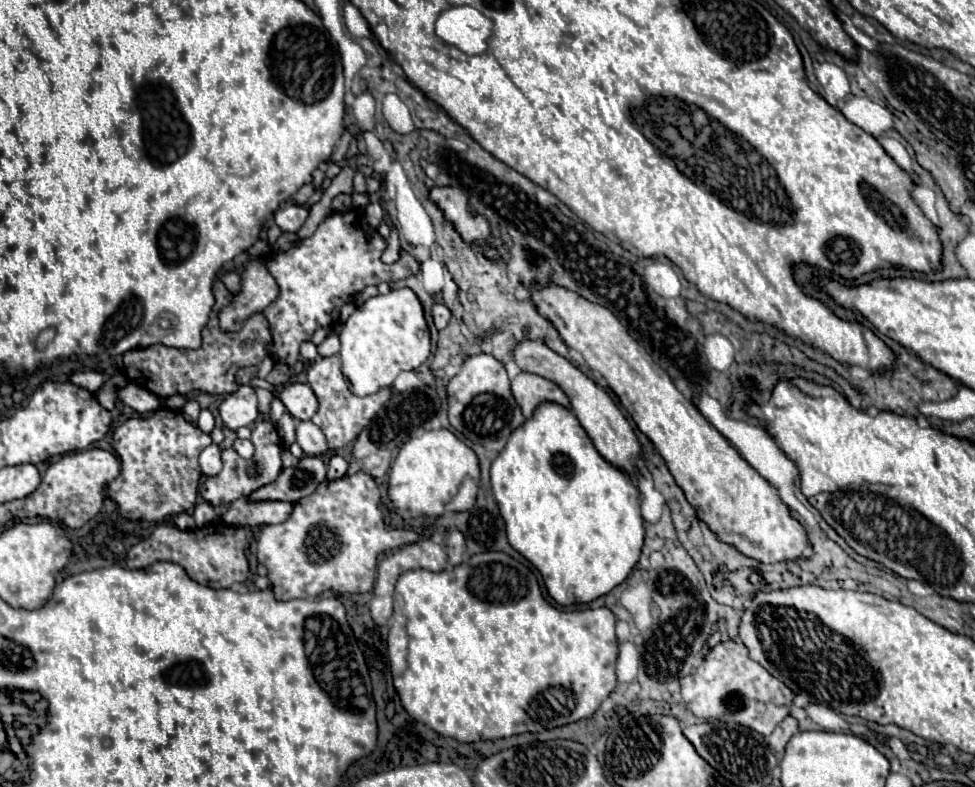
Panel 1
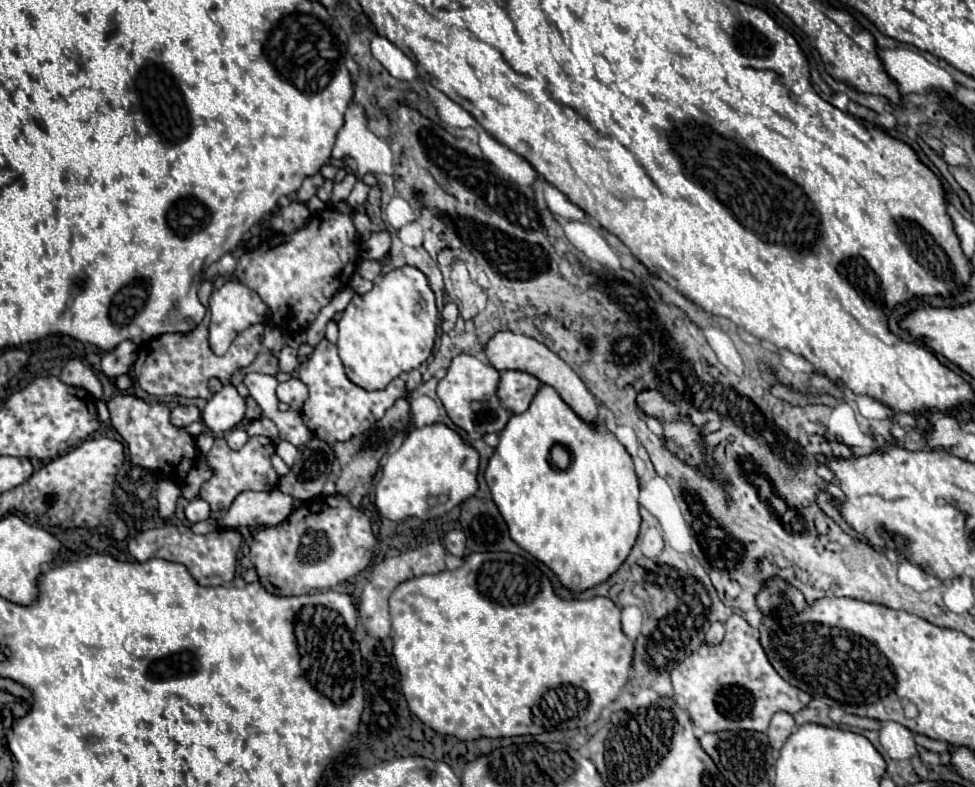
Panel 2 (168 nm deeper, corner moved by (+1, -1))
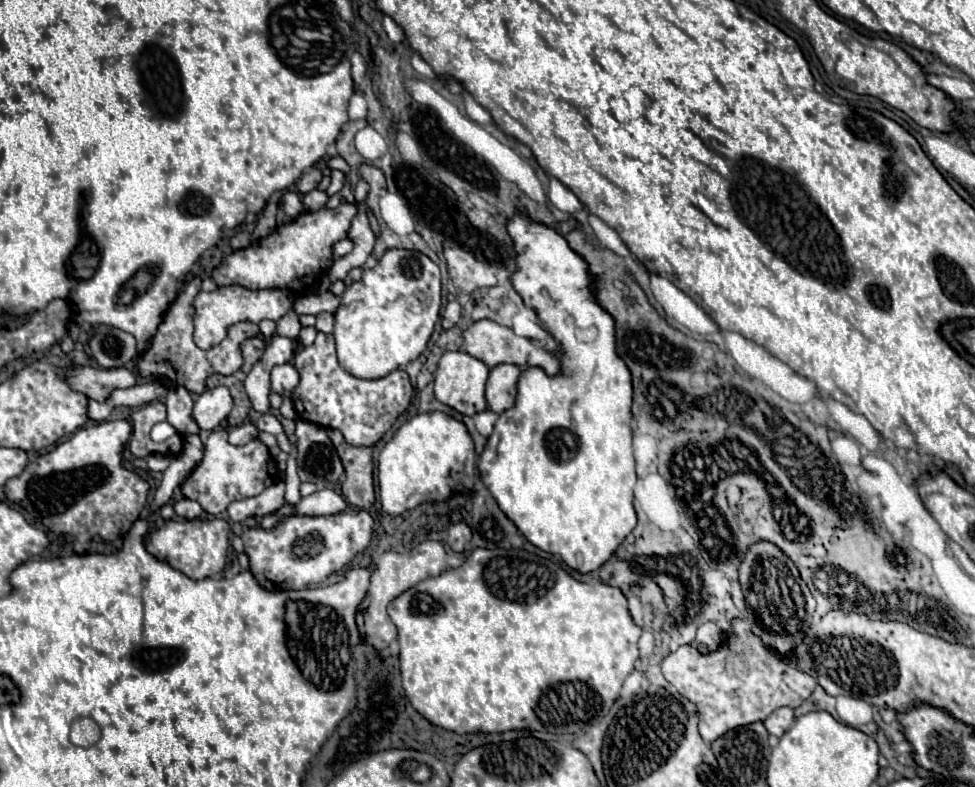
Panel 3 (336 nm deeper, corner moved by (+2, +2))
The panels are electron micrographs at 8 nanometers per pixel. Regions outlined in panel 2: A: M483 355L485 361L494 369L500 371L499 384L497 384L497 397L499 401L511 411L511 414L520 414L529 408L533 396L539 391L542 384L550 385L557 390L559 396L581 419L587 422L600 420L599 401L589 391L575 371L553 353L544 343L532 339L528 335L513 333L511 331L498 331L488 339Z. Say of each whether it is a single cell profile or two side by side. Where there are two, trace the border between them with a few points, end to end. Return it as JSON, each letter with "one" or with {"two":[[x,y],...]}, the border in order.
{"A":{"two":[[500,372],[507,369],[522,370],[532,374],[542,383]]}}

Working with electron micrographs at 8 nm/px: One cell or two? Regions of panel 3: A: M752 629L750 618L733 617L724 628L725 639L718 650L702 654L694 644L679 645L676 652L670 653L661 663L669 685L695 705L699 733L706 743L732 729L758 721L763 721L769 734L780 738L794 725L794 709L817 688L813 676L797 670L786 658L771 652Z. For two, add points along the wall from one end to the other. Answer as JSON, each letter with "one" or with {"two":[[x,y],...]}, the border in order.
{"A":{"two":[[793,709],[786,706],[777,707],[762,720]]}}

